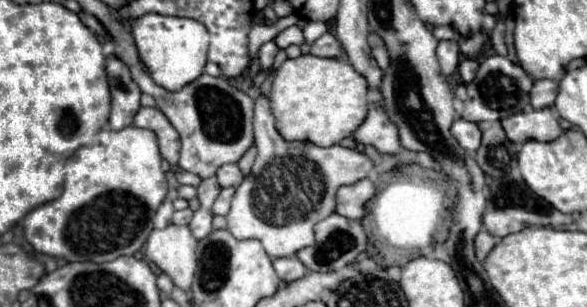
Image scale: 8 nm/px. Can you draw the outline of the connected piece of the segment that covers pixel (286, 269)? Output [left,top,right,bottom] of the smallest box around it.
[273,257,305,283]

